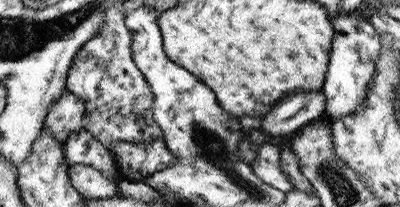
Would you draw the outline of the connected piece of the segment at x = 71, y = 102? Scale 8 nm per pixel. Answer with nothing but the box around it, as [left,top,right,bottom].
[43,93,87,142]

